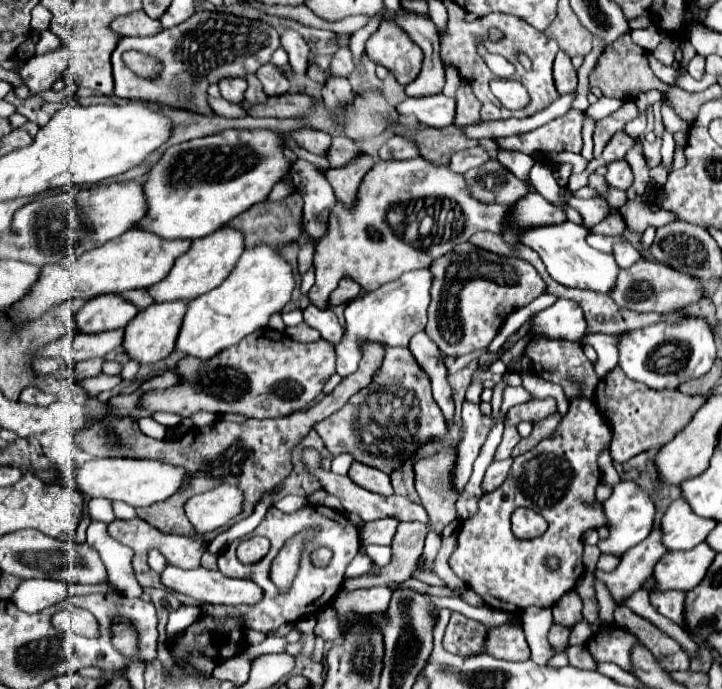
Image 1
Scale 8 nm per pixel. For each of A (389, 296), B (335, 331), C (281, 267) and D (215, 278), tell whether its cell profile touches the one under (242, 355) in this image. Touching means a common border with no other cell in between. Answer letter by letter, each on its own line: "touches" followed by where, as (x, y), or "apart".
A: touches (335, 358)
B: touches (327, 340)
C: touches (224, 349)
D: apart

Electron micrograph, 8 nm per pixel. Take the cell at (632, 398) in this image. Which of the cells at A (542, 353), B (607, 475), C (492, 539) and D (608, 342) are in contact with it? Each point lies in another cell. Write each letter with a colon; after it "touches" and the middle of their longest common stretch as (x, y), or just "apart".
A: touches (594, 389)
B: touches (611, 456)
C: touches (605, 420)
D: touches (609, 371)

